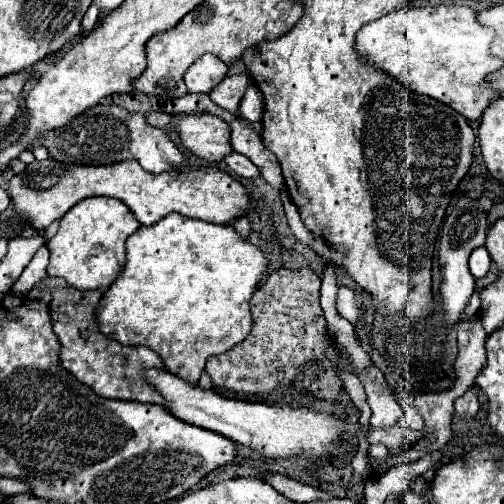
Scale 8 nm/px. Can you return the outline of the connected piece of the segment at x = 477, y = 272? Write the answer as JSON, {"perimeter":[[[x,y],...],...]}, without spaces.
{"perimeter":[[[479,246],[477,250],[473,250],[471,258],[469,258],[469,270],[475,278],[483,278],[489,272],[491,266],[491,256],[487,252],[485,246]]]}

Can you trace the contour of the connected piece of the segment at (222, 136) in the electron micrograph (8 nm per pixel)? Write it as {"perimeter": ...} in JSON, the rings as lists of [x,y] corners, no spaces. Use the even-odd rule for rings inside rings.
{"perimeter":[[[185,114],[181,120],[177,118],[177,132],[181,134],[181,142],[195,154],[205,158],[207,162],[223,162],[227,154],[233,152],[231,148],[231,128],[225,120],[213,114]]]}

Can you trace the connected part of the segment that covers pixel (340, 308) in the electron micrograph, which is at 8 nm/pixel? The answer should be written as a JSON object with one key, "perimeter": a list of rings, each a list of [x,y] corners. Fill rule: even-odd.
{"perimeter":[[[341,286],[337,294],[337,312],[347,318],[351,324],[355,324],[361,318],[361,310],[355,300],[355,290],[349,286]]]}

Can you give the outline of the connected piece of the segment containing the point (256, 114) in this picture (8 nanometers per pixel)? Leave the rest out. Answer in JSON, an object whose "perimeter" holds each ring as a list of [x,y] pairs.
{"perimeter":[[[251,84],[241,100],[241,106],[239,106],[239,114],[247,120],[261,120],[263,118],[263,110],[265,110],[265,102],[263,102],[263,96],[261,96],[261,90],[255,88],[255,84]]]}

